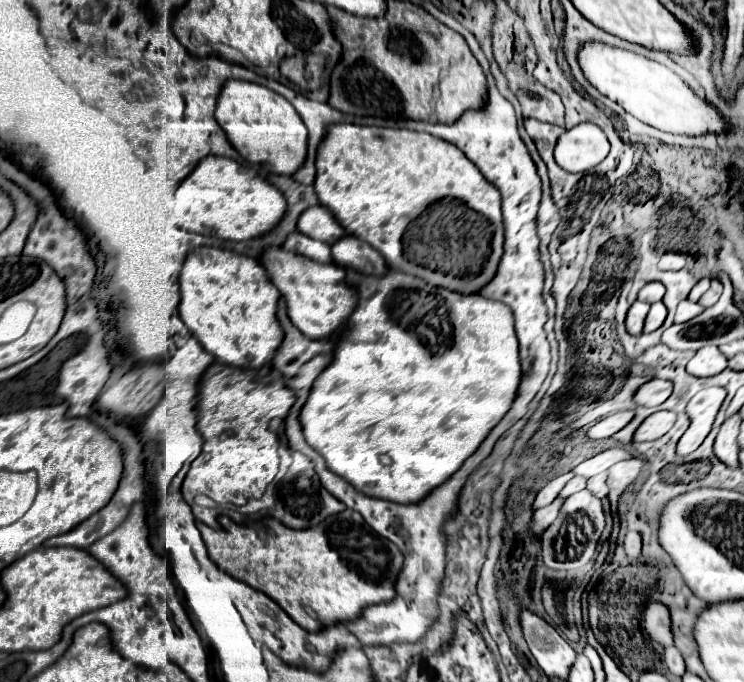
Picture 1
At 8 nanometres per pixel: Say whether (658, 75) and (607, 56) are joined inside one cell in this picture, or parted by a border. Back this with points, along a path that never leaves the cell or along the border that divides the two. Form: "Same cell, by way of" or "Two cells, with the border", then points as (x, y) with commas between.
Same cell, by way of (632, 72)

